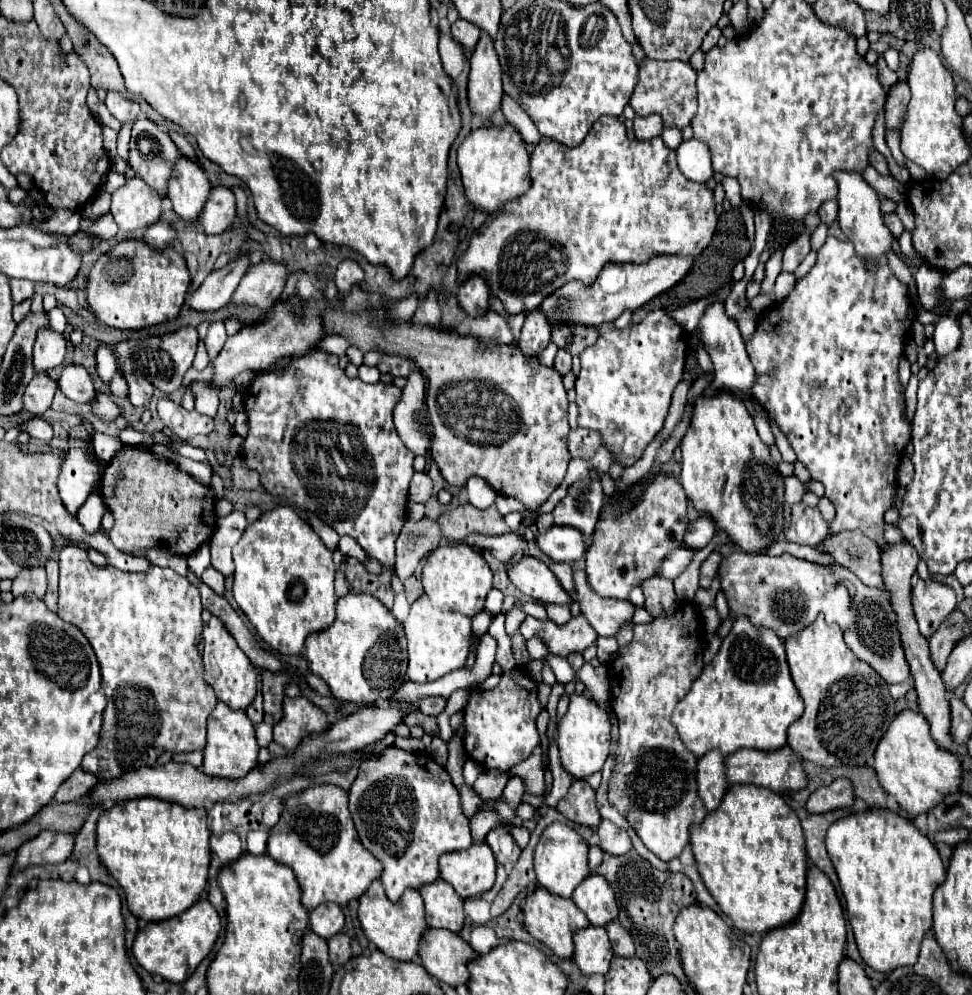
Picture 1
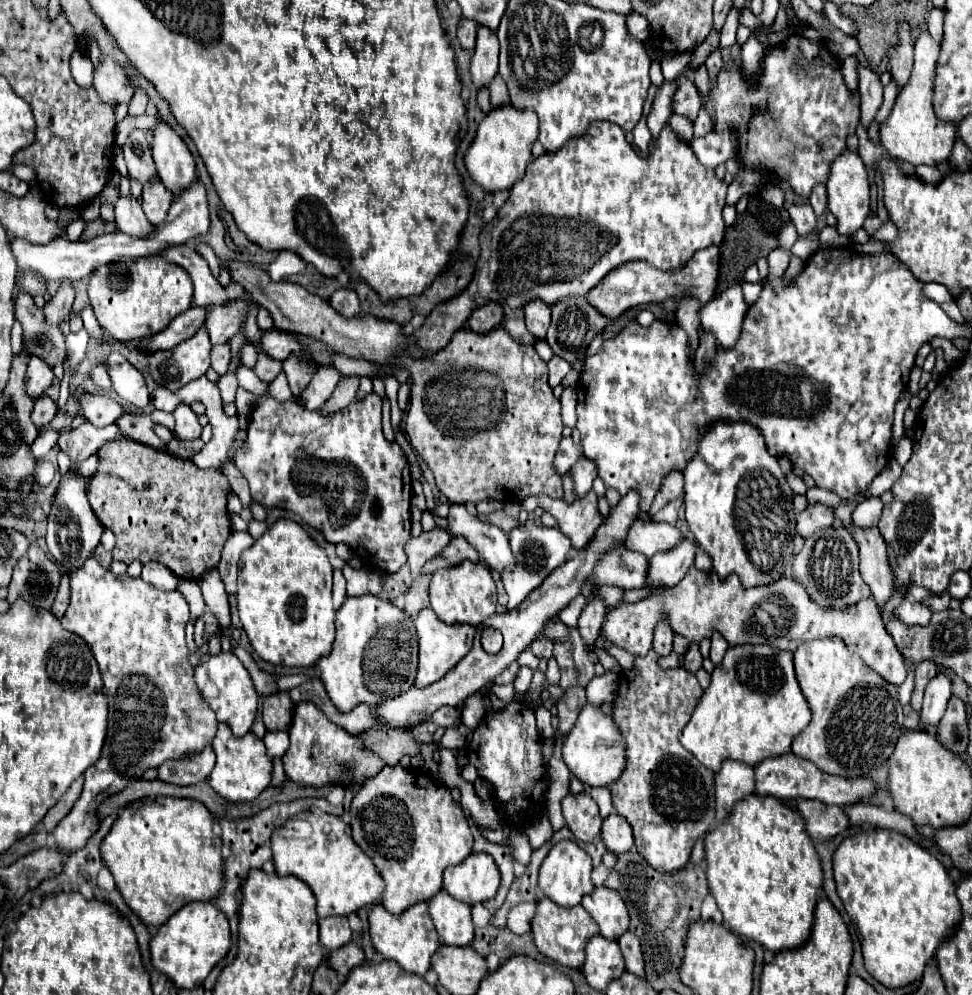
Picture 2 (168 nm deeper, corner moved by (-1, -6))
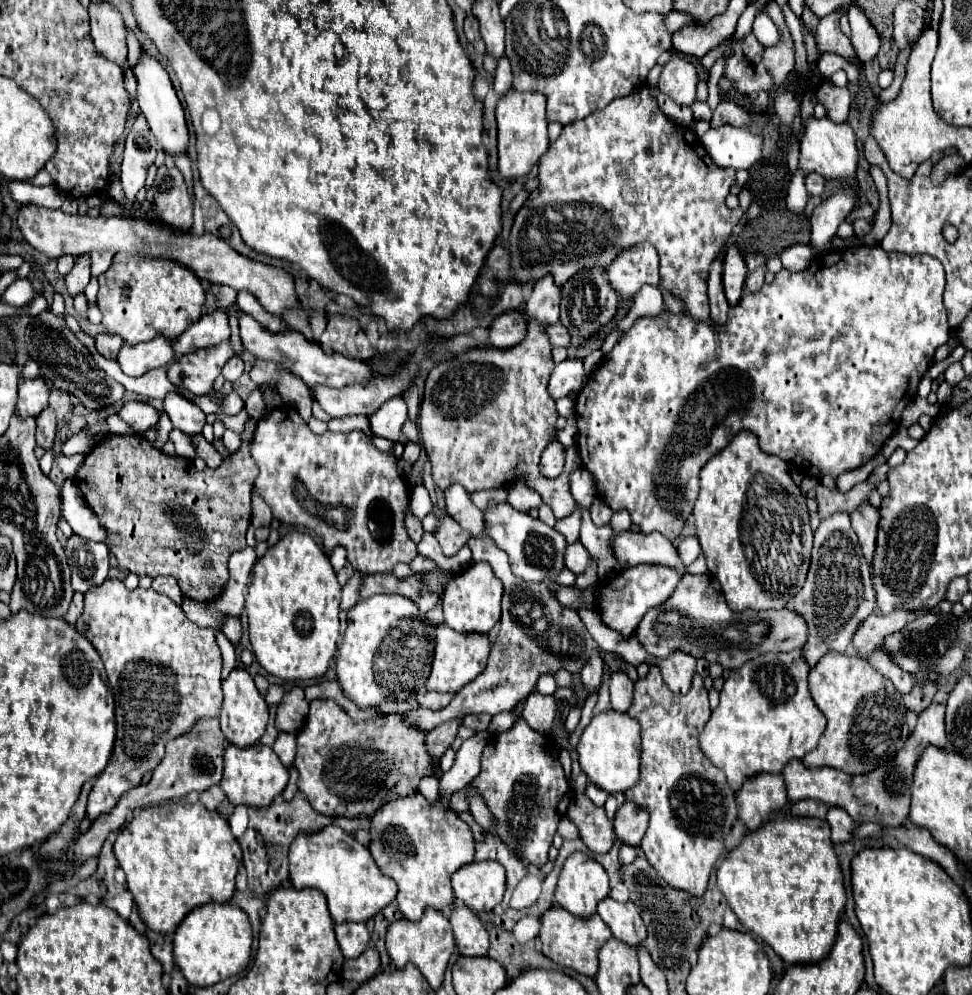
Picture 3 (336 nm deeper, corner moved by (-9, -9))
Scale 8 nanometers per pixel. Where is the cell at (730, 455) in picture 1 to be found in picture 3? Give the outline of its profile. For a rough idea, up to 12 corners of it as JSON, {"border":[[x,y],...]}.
{"border":[[740,431],[696,531],[732,611],[782,609],[812,551],[786,461]]}

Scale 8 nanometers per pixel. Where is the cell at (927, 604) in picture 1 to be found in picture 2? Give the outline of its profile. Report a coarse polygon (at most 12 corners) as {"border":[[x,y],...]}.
{"border":[[902,600],[894,618],[904,624],[930,622],[932,610],[920,602]]}

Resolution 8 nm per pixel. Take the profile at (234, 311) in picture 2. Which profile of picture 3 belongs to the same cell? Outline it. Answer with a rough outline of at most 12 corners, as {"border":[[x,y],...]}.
{"border":[[224,311],[206,313],[174,343],[176,357],[224,343],[230,323]]}

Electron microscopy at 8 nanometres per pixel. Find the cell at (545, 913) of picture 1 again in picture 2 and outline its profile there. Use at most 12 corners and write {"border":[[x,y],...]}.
{"border":[[538,902],[532,920],[538,952],[582,968],[598,926],[582,906]]}

